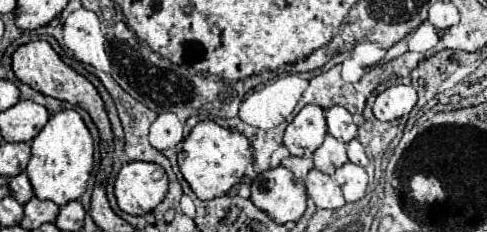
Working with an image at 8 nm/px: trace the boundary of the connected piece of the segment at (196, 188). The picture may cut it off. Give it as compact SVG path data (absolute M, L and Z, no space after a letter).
M212 120L198 122L188 138L182 142L182 152L178 154L178 168L200 200L212 200L216 196L228 194L230 188L242 180L250 162L252 150L246 136L226 130Z

